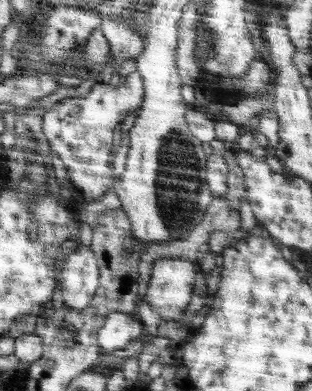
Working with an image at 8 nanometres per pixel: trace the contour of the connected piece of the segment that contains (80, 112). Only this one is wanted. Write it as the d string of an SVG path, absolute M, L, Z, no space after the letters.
M135 71L123 78L117 89L99 82L85 98L65 98L44 113L44 136L51 150L62 158L70 174L68 178L75 189L82 192L81 196L96 200L115 183L111 161L118 144L119 128L129 112L140 108L145 95L143 88L142 76Z

